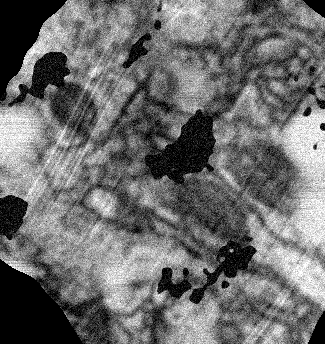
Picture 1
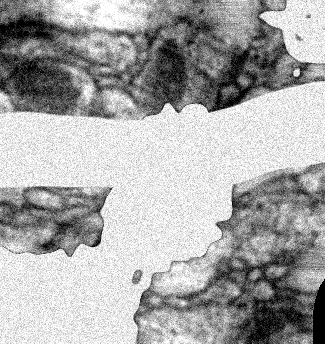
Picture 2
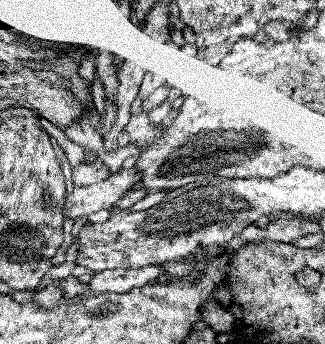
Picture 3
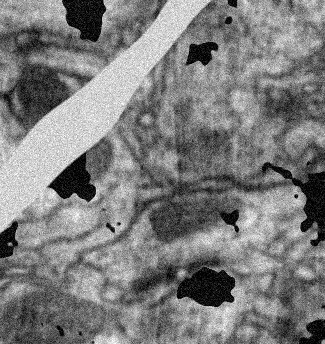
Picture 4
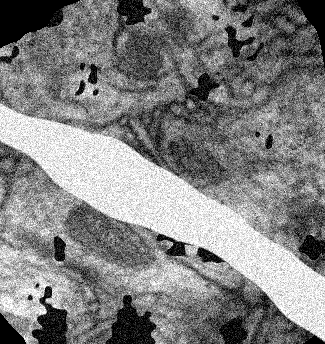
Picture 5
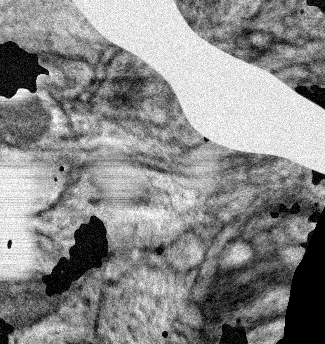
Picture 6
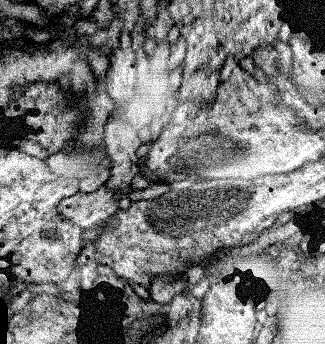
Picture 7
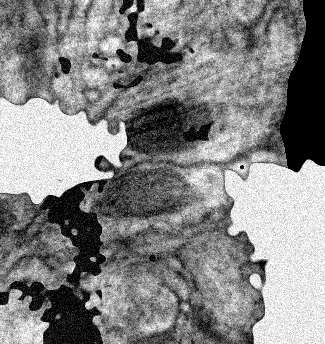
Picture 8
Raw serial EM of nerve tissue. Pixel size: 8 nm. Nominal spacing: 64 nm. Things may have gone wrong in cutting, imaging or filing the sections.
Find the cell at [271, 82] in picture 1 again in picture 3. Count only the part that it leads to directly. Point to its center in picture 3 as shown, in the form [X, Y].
[157, 99]

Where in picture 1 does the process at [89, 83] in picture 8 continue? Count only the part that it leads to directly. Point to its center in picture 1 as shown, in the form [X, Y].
[247, 103]

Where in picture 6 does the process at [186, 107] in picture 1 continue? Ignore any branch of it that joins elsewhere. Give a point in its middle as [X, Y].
[17, 157]

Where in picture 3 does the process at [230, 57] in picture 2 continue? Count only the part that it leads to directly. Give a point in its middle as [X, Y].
[226, 6]

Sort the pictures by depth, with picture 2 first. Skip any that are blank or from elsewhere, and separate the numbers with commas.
2, 6, 4, 5, 7, 8, 3, 1

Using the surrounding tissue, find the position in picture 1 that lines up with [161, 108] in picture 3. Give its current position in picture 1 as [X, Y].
[271, 95]

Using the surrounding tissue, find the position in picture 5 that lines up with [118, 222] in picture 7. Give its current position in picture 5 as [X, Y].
[103, 127]

